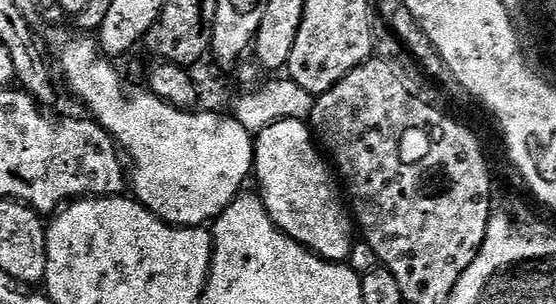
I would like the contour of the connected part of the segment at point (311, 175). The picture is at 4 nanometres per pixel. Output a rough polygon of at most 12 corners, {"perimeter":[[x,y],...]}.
{"perimeter":[[305,121],[256,134],[270,219],[326,262],[356,241],[347,199]]}

